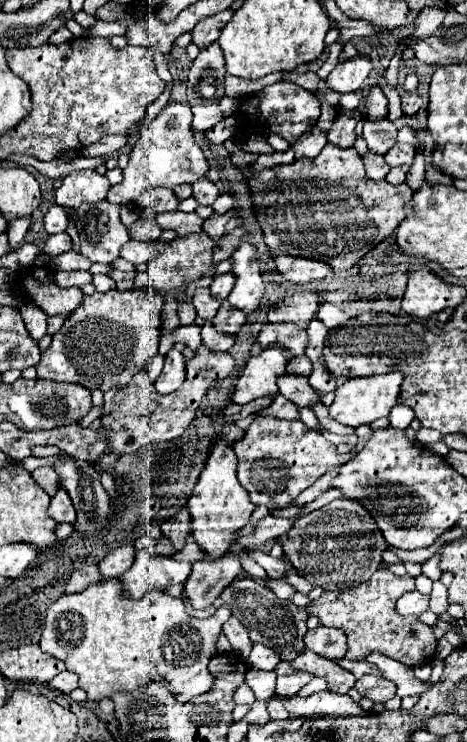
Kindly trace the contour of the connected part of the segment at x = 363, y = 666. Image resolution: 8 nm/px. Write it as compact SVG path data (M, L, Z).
M342 658L342 660L336 660L336 662L338 662L340 668L346 668L356 678L360 678L364 674L376 674L376 676L380 676L380 670L374 664L366 662L366 660L348 660L348 658Z

